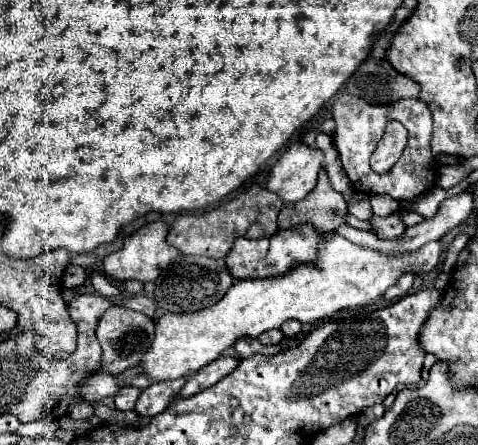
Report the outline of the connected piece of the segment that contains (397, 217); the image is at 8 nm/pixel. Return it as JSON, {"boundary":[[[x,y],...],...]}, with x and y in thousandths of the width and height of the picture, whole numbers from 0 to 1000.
{"boundary":[[[835,470],[831,479],[822,483],[810,483],[810,488],[780,488],[776,501],[785,506],[785,528],[793,537],[826,537],[826,533],[839,533],[847,524],[847,506],[839,497],[839,479],[843,470]]]}

